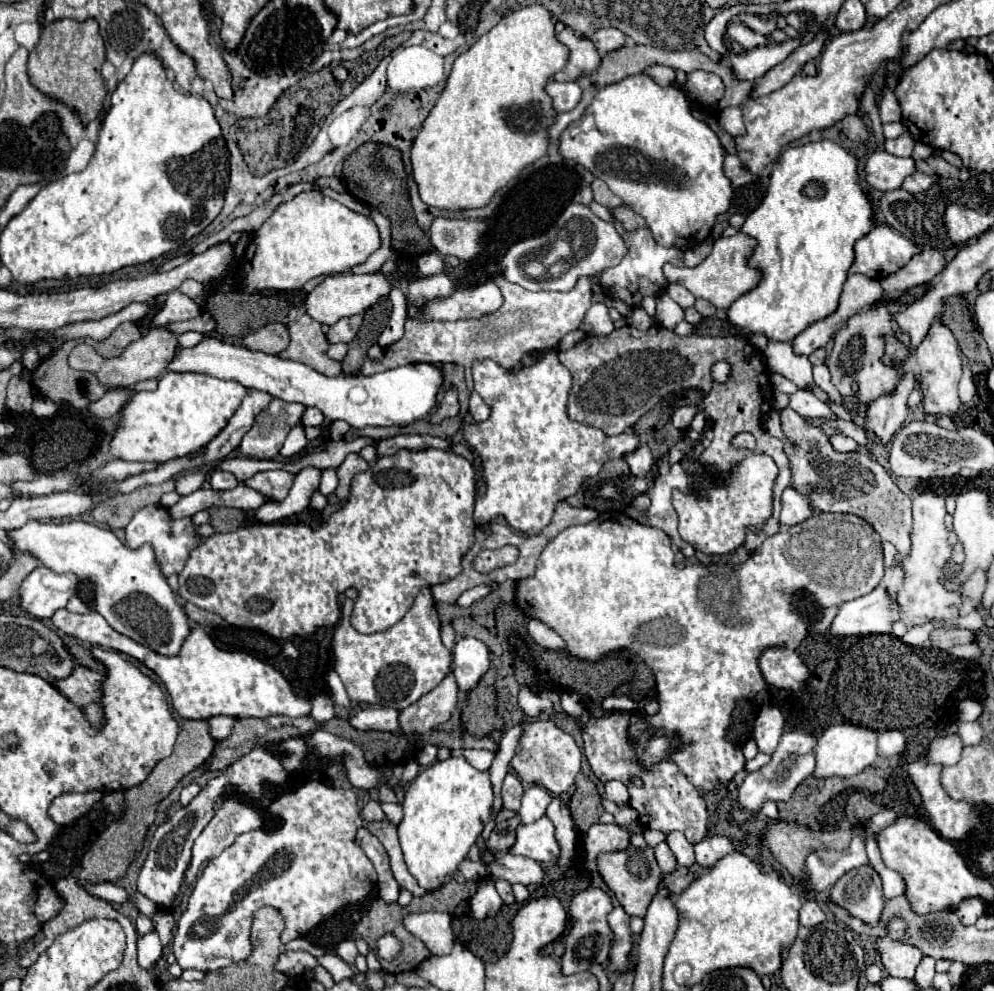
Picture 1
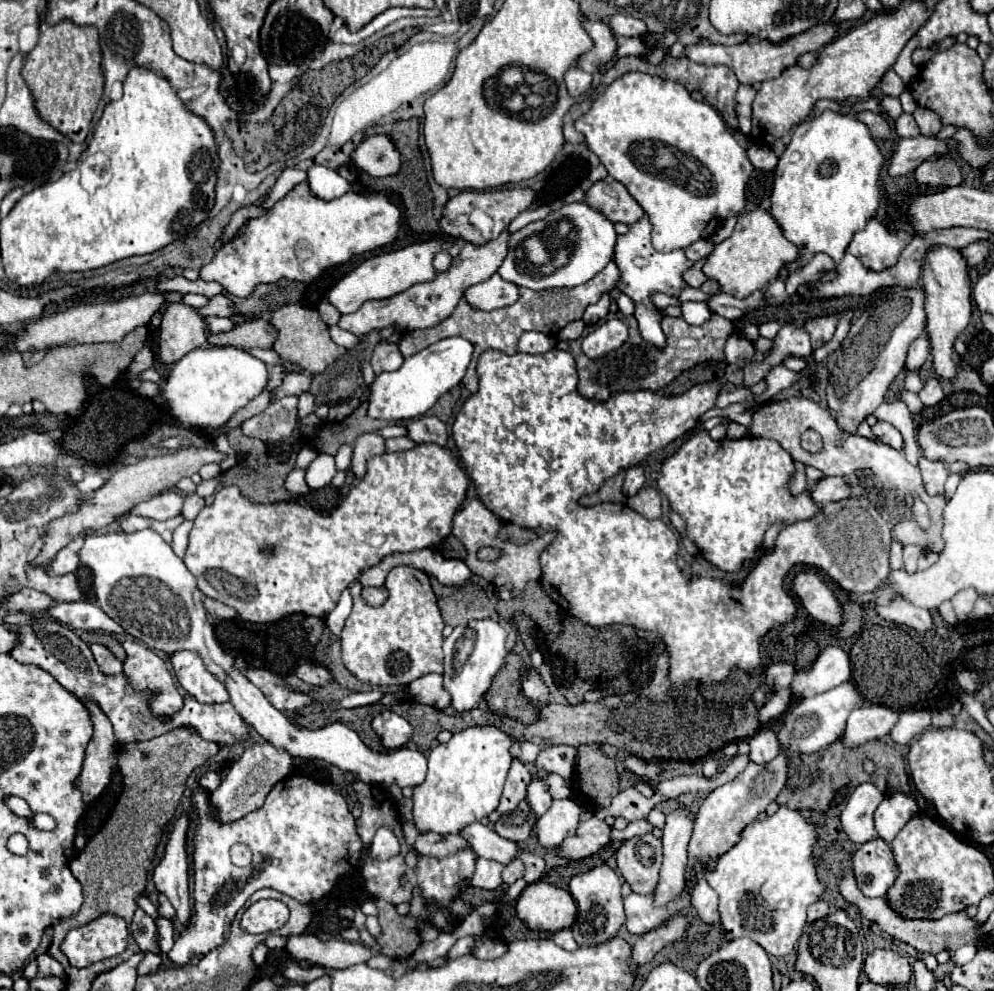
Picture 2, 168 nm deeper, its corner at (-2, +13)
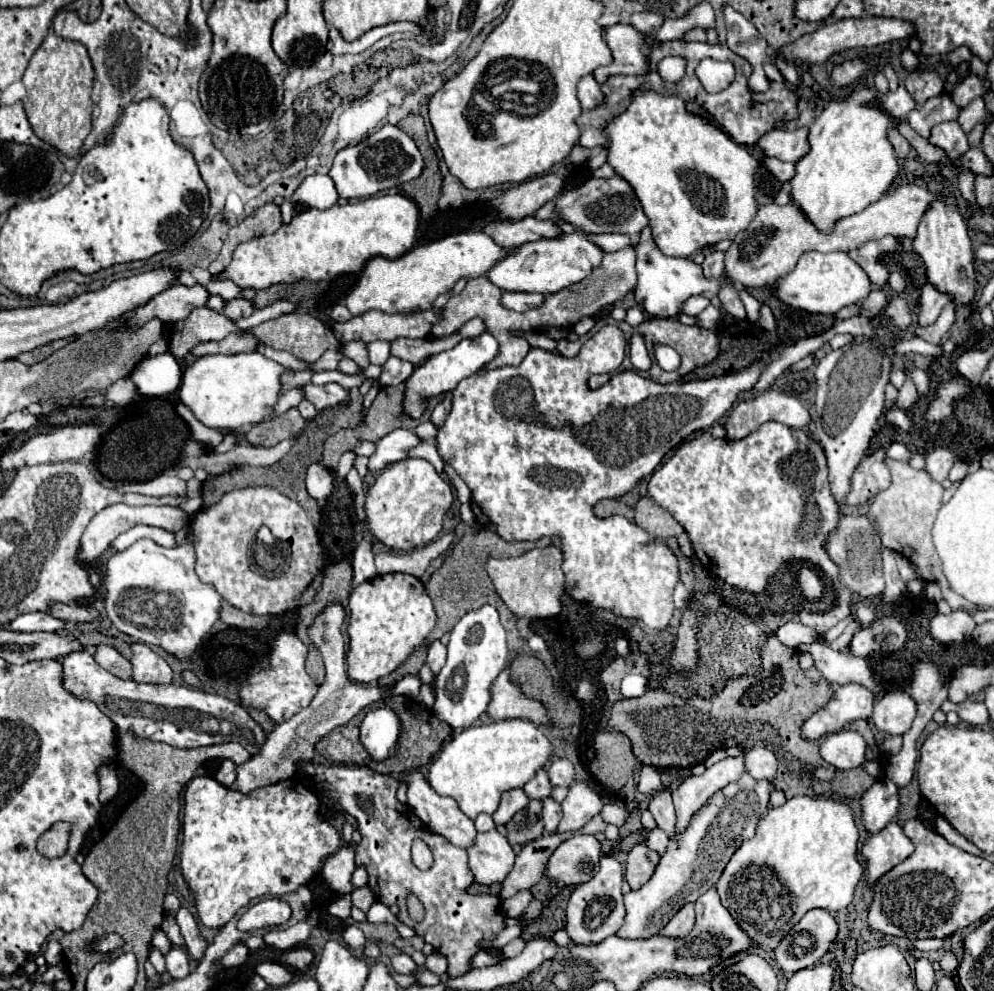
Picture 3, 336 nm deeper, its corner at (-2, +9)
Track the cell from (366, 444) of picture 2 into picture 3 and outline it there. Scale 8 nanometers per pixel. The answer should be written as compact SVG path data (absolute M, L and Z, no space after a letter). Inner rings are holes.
M395 429L375 443L375 453L369 457L369 471L377 473L389 463L405 459L405 451L419 443L419 437L409 429Z

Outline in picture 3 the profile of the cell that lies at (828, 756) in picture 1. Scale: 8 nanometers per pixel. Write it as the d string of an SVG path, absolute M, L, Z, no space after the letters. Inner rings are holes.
M889 691L873 707L873 725L887 735L903 735L915 719L917 705L905 691Z

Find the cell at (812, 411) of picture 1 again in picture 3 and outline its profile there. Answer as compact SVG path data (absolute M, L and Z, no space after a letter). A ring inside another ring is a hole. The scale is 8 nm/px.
M893 443L887 447L887 457L889 459L899 459L899 461L907 461L909 459L909 449L903 443Z

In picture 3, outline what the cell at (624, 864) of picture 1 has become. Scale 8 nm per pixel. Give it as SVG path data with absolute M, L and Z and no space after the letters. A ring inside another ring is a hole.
M645 843L635 845L627 853L625 861L625 881L631 885L631 889L639 889L643 883L647 883L659 863L659 853L651 851Z

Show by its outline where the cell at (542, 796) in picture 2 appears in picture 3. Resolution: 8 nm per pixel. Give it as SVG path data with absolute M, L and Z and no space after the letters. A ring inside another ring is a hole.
M545 797L543 799L543 823L545 823L545 831L547 833L555 833L557 823L561 819L561 807L553 797Z

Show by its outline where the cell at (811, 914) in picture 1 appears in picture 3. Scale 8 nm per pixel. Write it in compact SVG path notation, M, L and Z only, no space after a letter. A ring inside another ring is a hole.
M807 911L805 917L789 931L789 935L773 951L781 971L795 973L817 963L827 951L833 949L837 931L837 923L829 911Z

